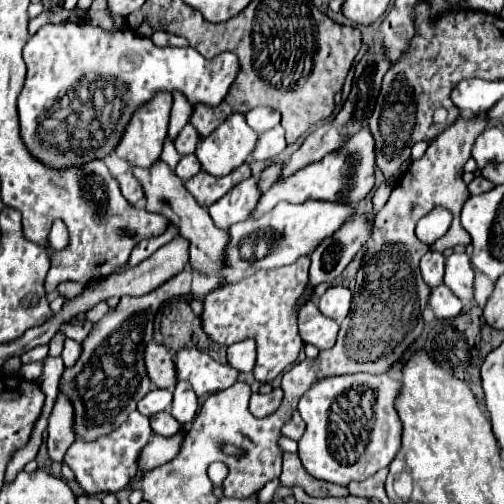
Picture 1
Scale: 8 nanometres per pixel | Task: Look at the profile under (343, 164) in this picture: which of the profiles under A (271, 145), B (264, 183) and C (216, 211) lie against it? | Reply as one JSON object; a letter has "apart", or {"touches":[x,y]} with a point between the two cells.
{"A":"apart","B":{"touches":[269,188]},"C":{"touches":[254,207]}}

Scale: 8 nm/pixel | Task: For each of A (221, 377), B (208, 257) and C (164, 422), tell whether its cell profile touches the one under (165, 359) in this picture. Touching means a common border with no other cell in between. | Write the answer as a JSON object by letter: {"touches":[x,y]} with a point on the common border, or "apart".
{"A":{"touches":[175,367]},"B":"apart","C":"apart"}

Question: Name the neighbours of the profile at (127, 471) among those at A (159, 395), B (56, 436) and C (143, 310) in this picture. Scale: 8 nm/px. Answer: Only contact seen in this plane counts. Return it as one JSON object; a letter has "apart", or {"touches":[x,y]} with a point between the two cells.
{"A":{"touches":[142,413]},"B":{"touches":[68,449]},"C":{"touches":[108,433]}}

